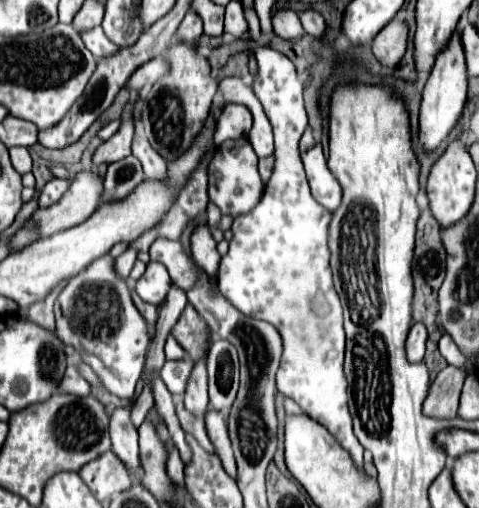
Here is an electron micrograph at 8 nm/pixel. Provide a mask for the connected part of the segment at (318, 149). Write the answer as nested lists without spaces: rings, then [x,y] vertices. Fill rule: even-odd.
[[[316,141],[312,149],[301,153],[301,159],[306,167],[306,177],[308,177],[314,199],[320,205],[324,205],[328,211],[336,211],[338,205],[342,203],[342,189],[326,165],[321,142]]]

